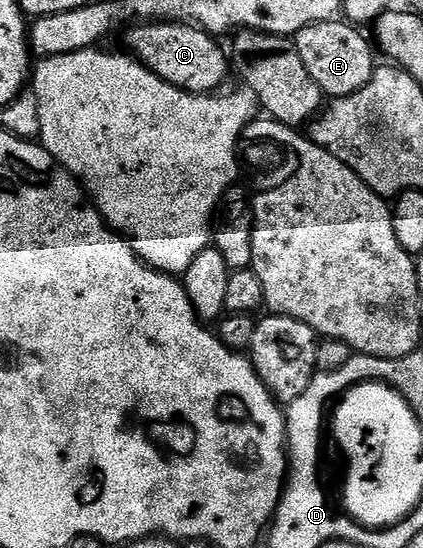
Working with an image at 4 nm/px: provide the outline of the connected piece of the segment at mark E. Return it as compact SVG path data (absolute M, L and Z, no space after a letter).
M332 19L318 21L294 34L295 49L301 55L301 63L305 63L309 75L313 75L313 83L317 83L328 98L351 97L369 83L376 71L376 50L372 42L367 42L355 29L358 28L346 20Z

